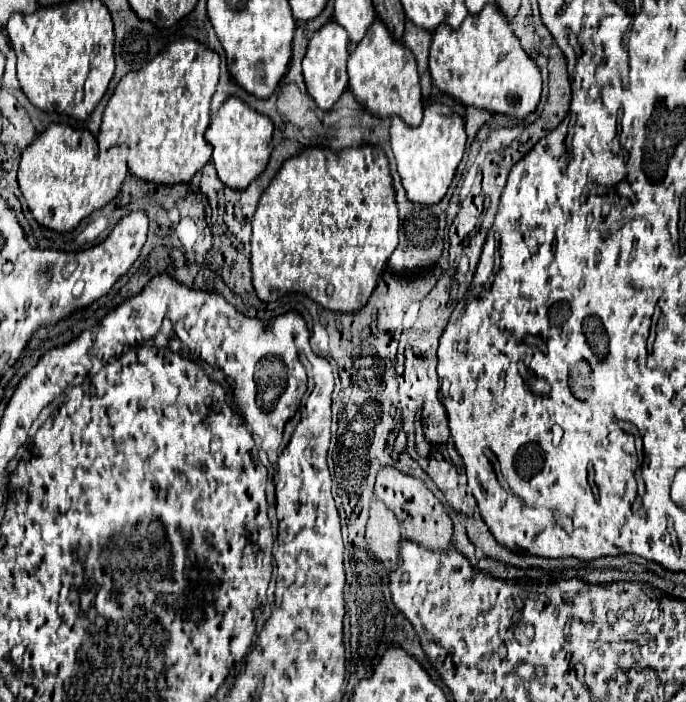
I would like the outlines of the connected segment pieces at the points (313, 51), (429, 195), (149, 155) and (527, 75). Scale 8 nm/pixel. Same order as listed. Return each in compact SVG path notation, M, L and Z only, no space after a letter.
M330 20L320 30L314 32L306 56L302 60L302 74L308 88L308 94L314 98L316 106L322 110L330 110L332 104L340 98L340 94L348 86L348 74L346 74L346 60L348 60L348 34L340 24Z
M428 100L424 104L424 118L418 128L406 126L404 120L400 120L398 116L392 118L390 142L406 196L420 204L438 204L444 198L466 150L464 118L444 102Z
M188 36L172 42L140 72L128 72L118 82L102 114L102 126L98 134L100 150L106 150L116 142L126 144L130 148L128 168L134 176L156 184L188 182L198 170L208 164L212 156L212 146L206 142L204 132L210 124L210 100L218 84L218 70L220 56L206 44L200 44L200 40Z
M486 4L480 16L466 16L460 28L440 24L430 46L432 84L462 104L484 108L514 118L524 118L536 110L542 92L538 66L522 50L508 26L506 16L496 4Z

